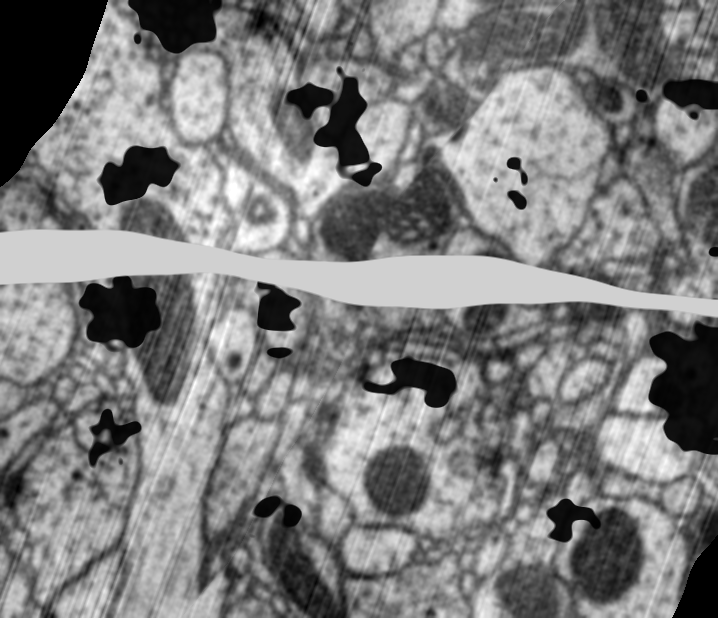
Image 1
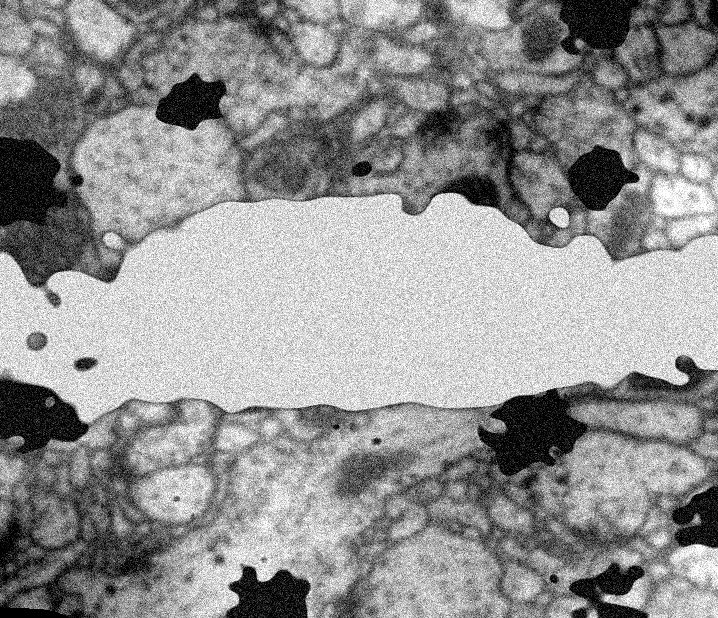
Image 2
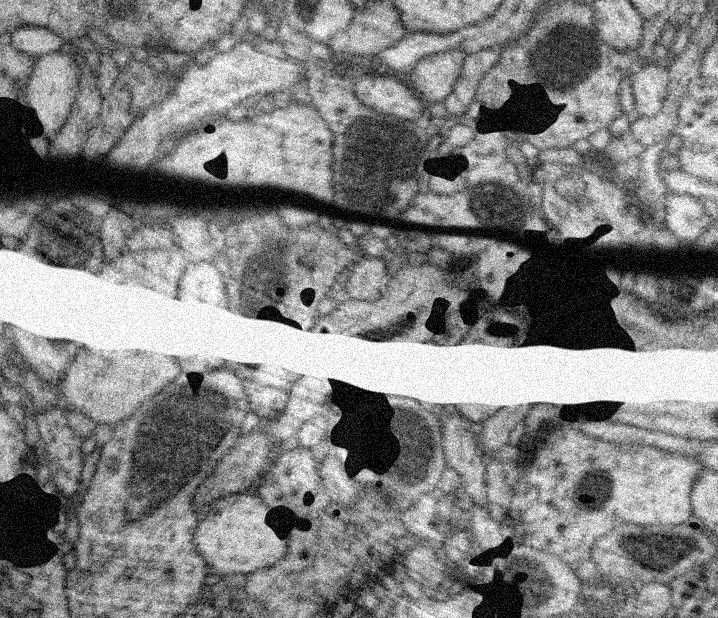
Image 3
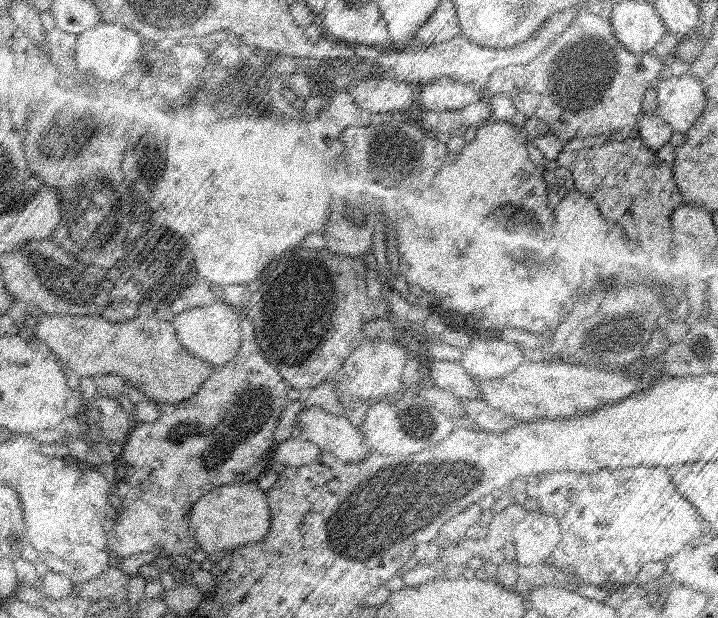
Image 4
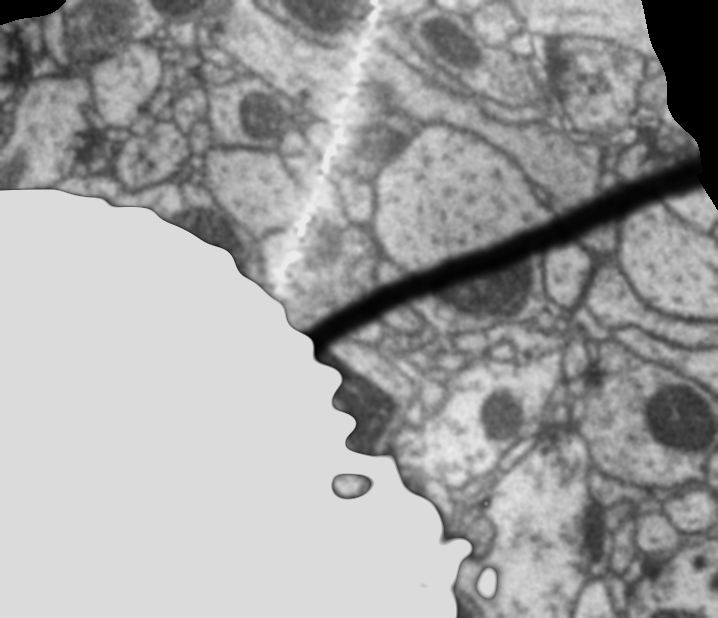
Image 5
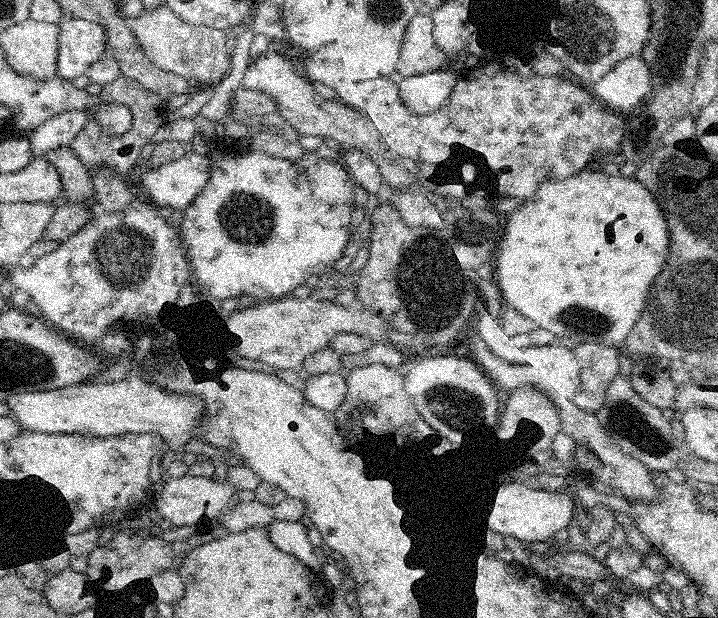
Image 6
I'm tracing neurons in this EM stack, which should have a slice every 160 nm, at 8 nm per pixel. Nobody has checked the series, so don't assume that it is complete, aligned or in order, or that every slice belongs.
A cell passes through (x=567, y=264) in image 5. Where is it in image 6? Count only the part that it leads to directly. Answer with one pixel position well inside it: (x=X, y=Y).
(x=423, y=93)

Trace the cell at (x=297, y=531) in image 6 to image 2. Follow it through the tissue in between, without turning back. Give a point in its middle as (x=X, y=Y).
(x=417, y=518)

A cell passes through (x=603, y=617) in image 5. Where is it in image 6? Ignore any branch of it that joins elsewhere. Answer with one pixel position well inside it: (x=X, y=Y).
(x=55, y=132)

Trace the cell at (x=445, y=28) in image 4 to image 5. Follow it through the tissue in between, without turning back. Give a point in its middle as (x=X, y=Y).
(x=326, y=83)

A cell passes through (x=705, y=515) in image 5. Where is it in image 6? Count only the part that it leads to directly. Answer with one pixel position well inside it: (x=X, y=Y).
(x=80, y=43)

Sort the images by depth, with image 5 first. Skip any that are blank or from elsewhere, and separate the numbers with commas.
5, 3, 4, 1, 2, 6

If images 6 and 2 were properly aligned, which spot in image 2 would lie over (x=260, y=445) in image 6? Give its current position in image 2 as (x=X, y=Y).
(x=420, y=439)

